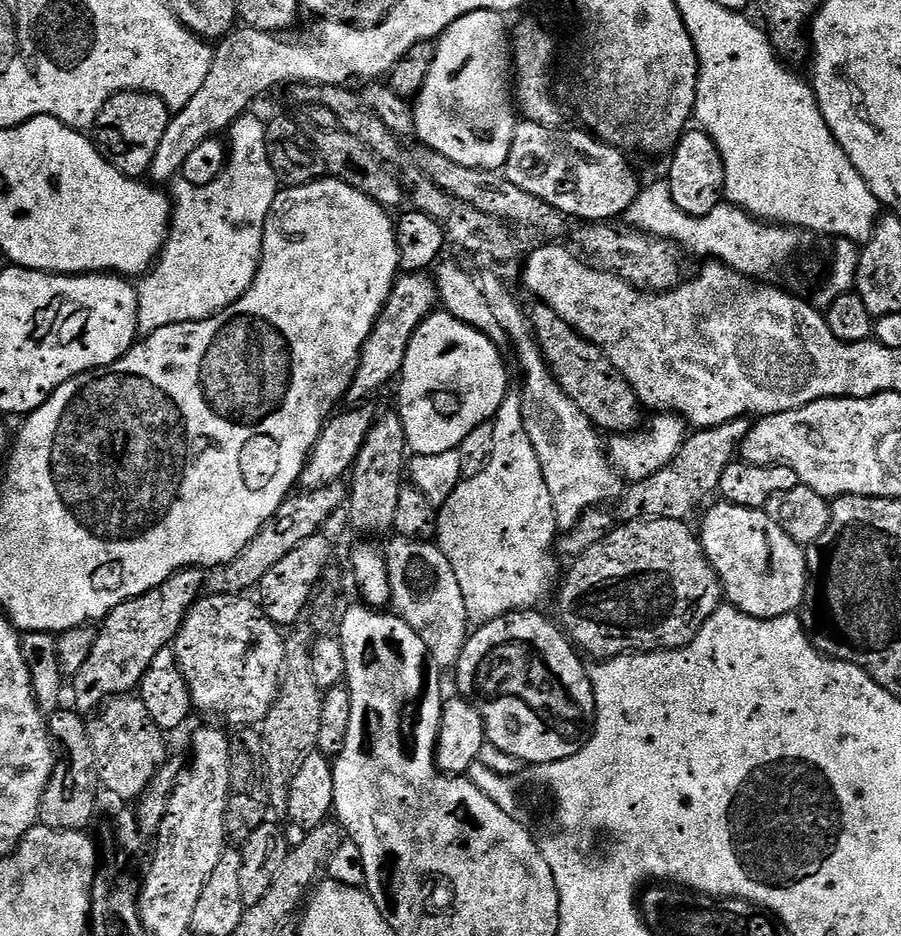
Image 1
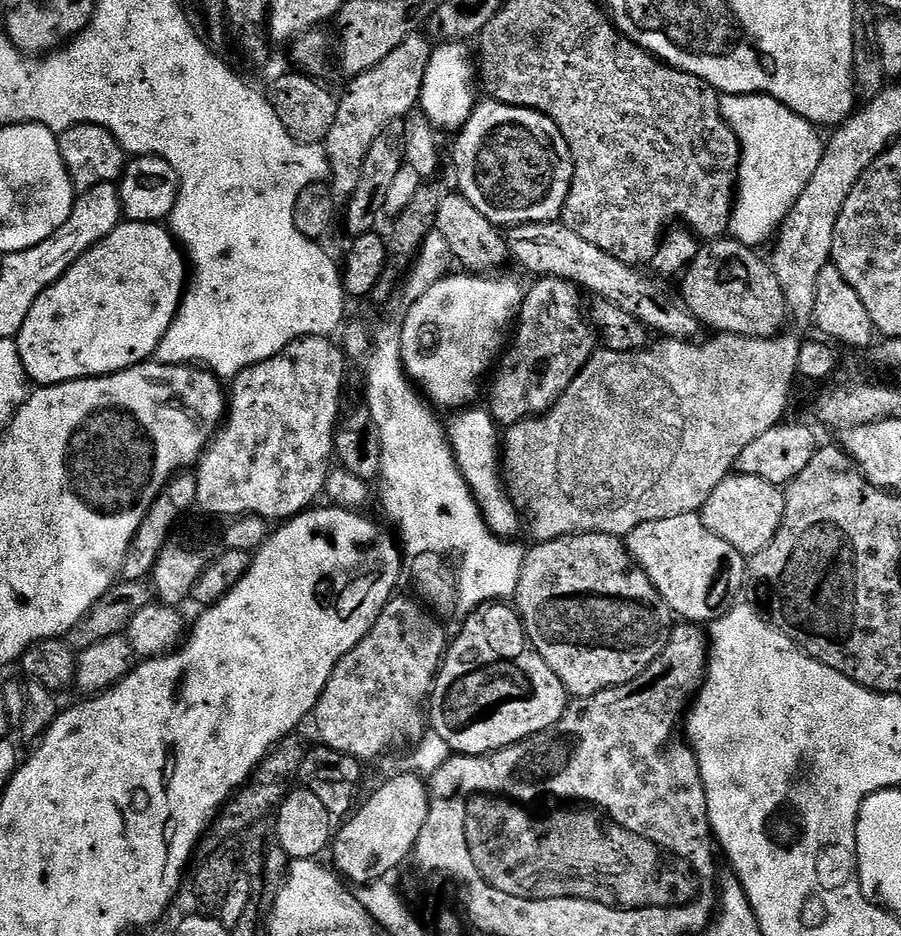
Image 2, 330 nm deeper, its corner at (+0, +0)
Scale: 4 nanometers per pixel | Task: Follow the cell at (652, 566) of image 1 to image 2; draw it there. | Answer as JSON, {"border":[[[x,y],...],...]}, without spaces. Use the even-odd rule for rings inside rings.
{"border":[[[584,532],[580,536],[563,536],[557,540],[537,543],[535,546],[537,548],[533,552],[531,549],[525,557],[524,569],[520,575],[520,586],[516,590],[515,599],[520,600],[518,611],[525,621],[531,622],[533,620],[536,623],[537,630],[548,639],[548,644],[552,649],[547,649],[546,659],[573,697],[587,698],[594,695],[595,692],[630,682],[647,670],[649,664],[653,664],[659,656],[664,655],[664,651],[668,649],[668,643],[672,640],[672,629],[678,623],[677,617],[669,608],[668,603],[665,602],[659,589],[649,579],[647,573],[634,566],[628,545],[621,537],[602,534],[601,532]]]}

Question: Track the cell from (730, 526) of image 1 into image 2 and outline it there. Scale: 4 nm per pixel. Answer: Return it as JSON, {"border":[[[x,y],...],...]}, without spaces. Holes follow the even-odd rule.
{"border":[[[695,512],[640,524],[628,533],[626,543],[632,558],[647,573],[681,621],[704,626],[720,619],[729,607],[732,592],[744,588],[744,575],[748,572],[745,553],[712,531]]]}

